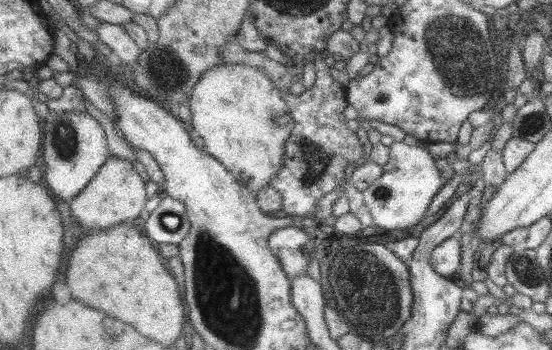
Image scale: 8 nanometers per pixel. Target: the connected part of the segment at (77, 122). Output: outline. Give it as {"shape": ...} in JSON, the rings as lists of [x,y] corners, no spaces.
{"shape":[[[49,110],[42,121],[40,164],[45,166],[42,183],[58,201],[73,200],[109,158],[105,130],[87,112]]]}

